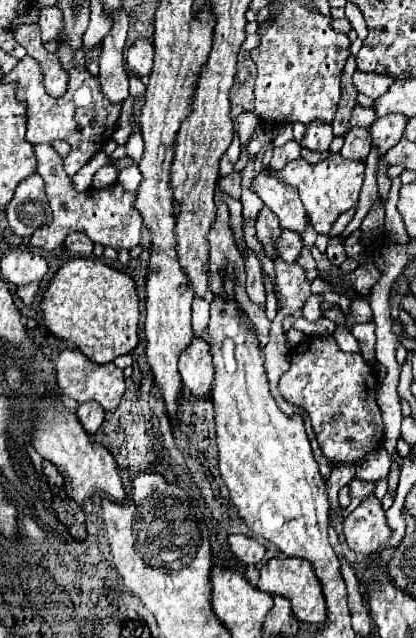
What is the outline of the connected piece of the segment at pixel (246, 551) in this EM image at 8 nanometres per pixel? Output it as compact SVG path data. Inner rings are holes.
M229 535L229 547L231 551L237 555L237 559L241 559L245 565L251 563L259 563L265 555L265 547L261 543L257 543L251 537L245 535Z

